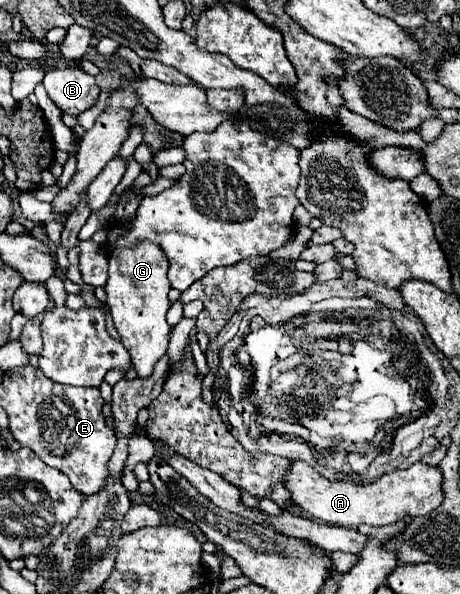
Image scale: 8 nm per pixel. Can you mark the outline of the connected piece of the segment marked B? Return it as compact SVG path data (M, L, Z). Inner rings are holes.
M80 68L48 70L44 76L44 86L52 102L64 114L80 114L98 98L98 86L94 78Z

